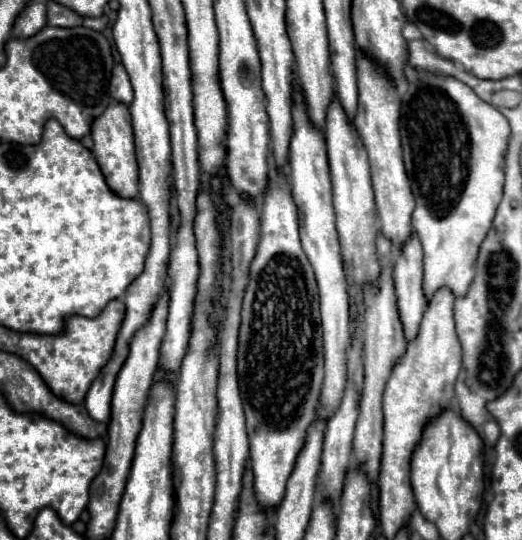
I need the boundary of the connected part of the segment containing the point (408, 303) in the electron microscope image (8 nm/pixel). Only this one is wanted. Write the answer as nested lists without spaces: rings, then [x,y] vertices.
[[[412,234],[410,242],[406,242],[406,246],[402,246],[402,250],[396,254],[392,278],[404,336],[406,340],[414,340],[426,310],[426,298],[422,290],[422,244],[418,242],[416,234]]]

